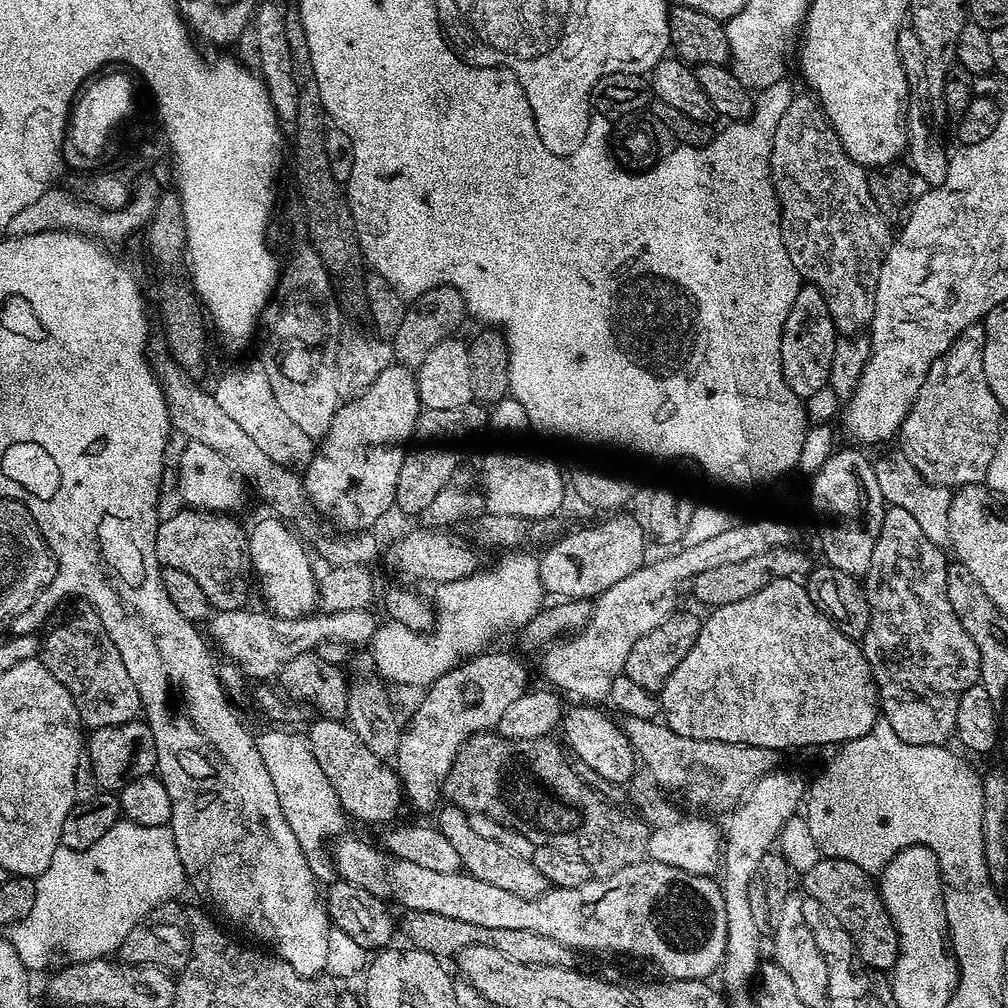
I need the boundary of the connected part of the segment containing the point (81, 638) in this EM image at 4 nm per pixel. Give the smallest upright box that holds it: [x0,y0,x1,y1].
[38,602,141,730]

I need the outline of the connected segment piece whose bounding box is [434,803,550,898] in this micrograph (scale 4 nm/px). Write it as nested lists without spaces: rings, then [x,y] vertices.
[[[445,803],[443,807],[435,813],[437,816],[434,824],[442,834],[446,834],[446,839],[454,846],[463,871],[474,878],[482,878],[482,882],[499,886],[501,890],[506,890],[509,894],[518,894],[518,898],[536,898],[548,891],[550,887],[548,880],[542,878],[542,874],[534,866],[531,858],[513,854],[510,850],[498,846],[498,842],[490,842],[482,838],[471,828],[467,815],[458,806]]]

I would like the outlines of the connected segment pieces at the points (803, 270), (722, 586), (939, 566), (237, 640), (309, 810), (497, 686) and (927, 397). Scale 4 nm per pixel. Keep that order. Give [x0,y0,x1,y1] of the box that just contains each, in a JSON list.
[[768,95,890,337],[690,546,814,609],[862,506,980,746],[206,606,378,682],[256,730,346,882],[394,650,529,813],[898,324,1002,489]]

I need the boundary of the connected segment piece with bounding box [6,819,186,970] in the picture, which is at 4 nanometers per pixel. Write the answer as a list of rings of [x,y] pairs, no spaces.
[[[121,819],[94,846],[86,850],[70,850],[58,847],[50,866],[44,873],[35,877],[36,893],[30,914],[7,929],[6,939],[18,950],[25,968],[35,969],[35,964],[48,964],[56,952],[68,962],[78,960],[102,960],[111,957],[120,943],[134,930],[134,926],[150,910],[165,903],[175,892],[186,888],[184,867],[176,853],[174,834],[168,826],[138,826],[134,822]]]

